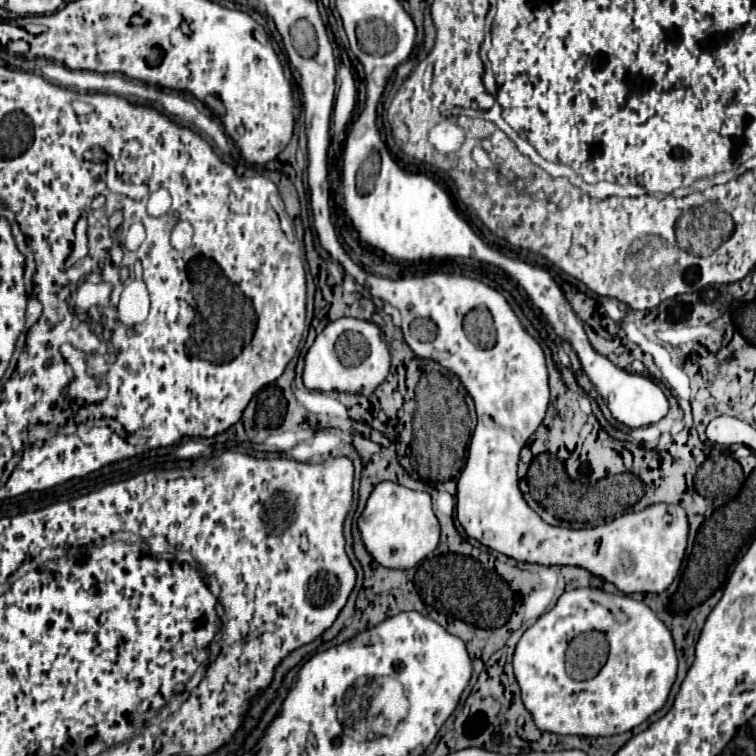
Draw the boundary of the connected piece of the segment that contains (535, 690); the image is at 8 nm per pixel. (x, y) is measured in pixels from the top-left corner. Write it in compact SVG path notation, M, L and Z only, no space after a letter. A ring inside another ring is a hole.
M590 586L566 590L556 606L524 632L514 652L514 674L522 702L536 726L554 734L576 736L614 736L642 724L664 706L676 680L676 666L670 630L644 602ZM588 630L606 634L610 654L596 678L578 682L568 678L564 670L564 650L578 632Z

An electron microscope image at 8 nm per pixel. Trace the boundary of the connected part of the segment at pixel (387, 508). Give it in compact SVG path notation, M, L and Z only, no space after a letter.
M380 482L372 490L358 526L366 550L378 564L386 568L414 568L440 544L440 524L432 510L432 496L428 492L410 490L396 482Z

